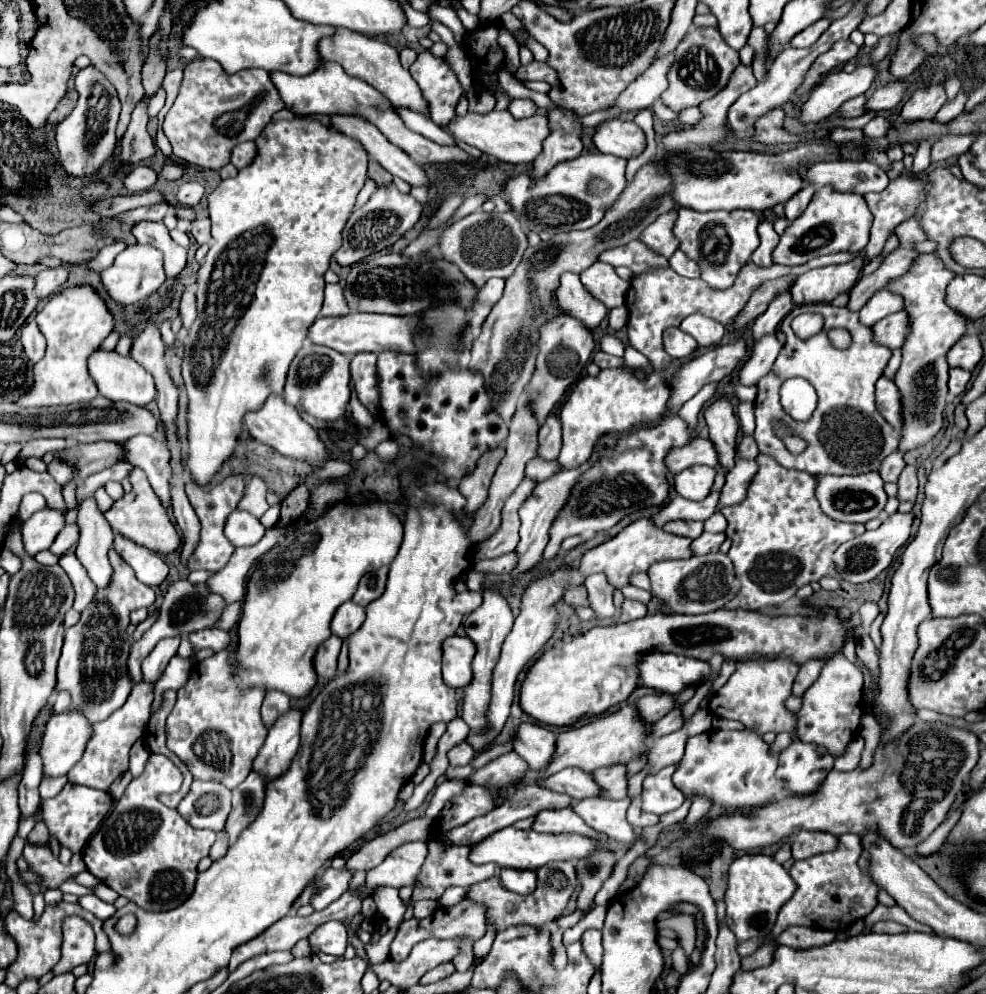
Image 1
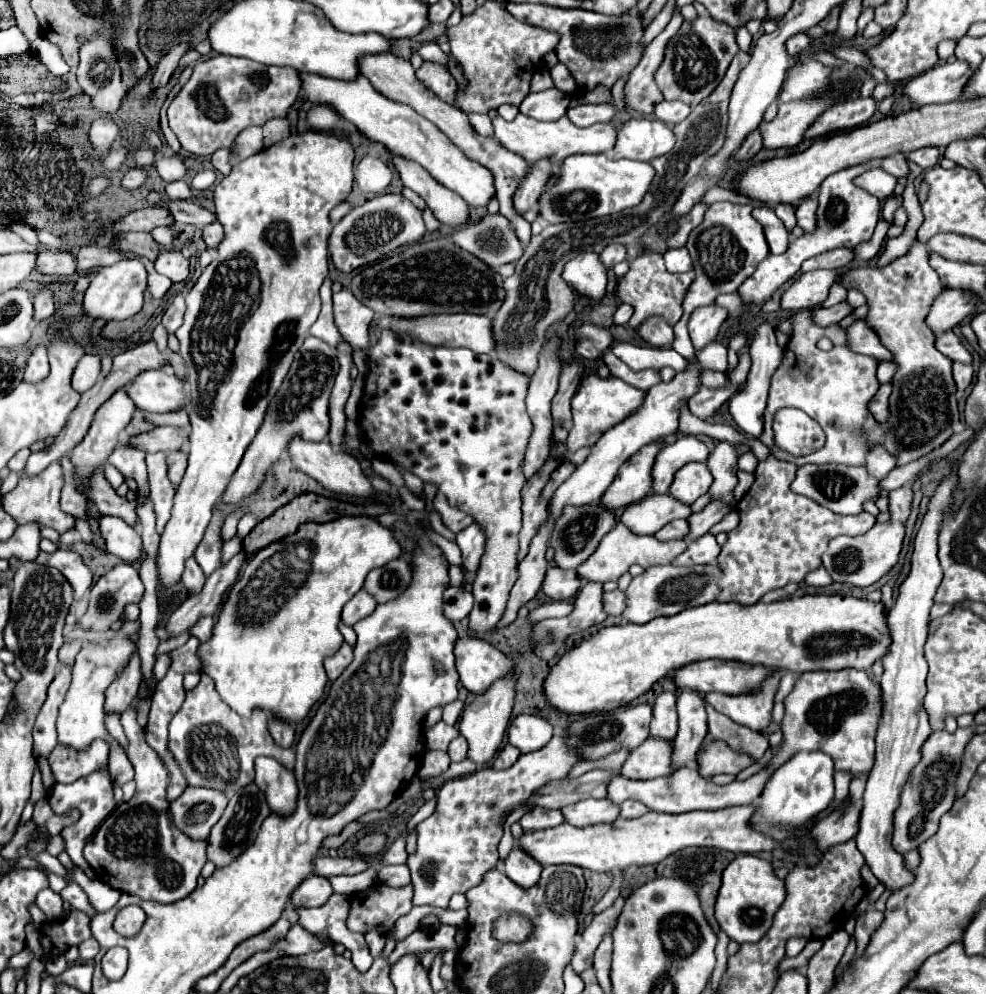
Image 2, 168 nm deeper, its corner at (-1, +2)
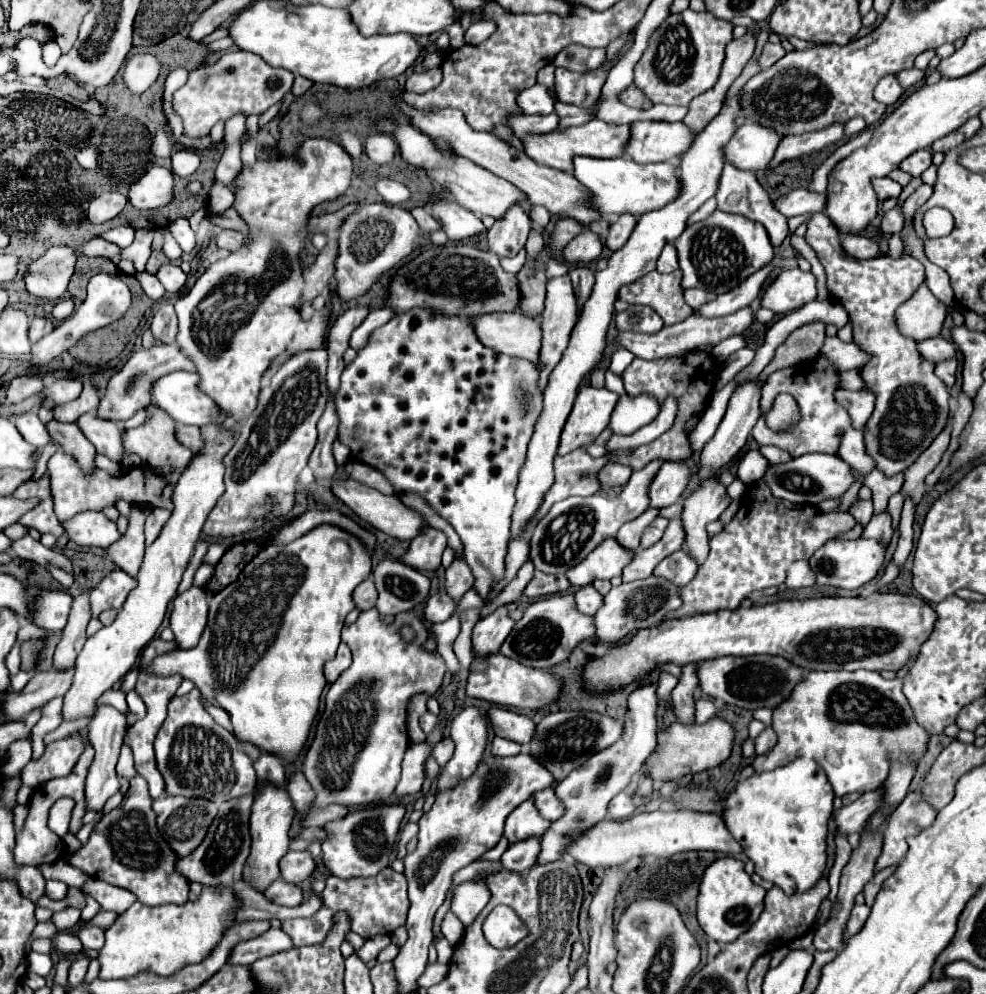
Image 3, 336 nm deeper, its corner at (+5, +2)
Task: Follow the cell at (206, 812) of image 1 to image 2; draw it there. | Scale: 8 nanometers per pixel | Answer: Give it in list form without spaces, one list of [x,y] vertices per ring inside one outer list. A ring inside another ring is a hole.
[[[187,788],[169,806],[173,824],[195,840],[209,836],[225,808],[227,796],[221,790],[211,788]]]

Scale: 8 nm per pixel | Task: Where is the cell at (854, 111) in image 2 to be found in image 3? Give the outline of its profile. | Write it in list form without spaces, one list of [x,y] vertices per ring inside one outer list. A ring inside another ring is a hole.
[[[835,124],[835,126],[829,126],[825,130],[817,130],[817,132],[811,132],[811,134],[785,136],[779,142],[779,146],[775,150],[775,156],[773,156],[767,170],[777,168],[785,160],[801,160],[805,156],[811,156],[811,154],[839,142],[841,138],[843,138],[843,124]]]

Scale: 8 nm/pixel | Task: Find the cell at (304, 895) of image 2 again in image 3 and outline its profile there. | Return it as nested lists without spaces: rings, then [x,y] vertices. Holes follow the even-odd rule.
[[[281,878],[277,882],[273,882],[263,894],[265,894],[265,898],[269,898],[269,902],[277,902],[281,906],[299,906],[301,904],[301,888],[295,884],[287,884]]]

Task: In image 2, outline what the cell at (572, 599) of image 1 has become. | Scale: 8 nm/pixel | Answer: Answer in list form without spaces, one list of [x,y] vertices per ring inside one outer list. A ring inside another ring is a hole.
[[[549,568],[545,582],[543,582],[543,592],[553,598],[553,600],[573,600],[575,594],[579,592],[581,582],[575,570],[561,570],[561,568]]]

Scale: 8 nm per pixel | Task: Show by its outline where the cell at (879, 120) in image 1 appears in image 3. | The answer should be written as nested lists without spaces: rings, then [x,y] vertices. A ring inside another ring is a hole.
[[[887,74],[879,80],[877,88],[875,88],[875,98],[887,106],[893,106],[897,100],[901,100],[901,96],[905,94],[903,86],[897,80],[897,74]]]

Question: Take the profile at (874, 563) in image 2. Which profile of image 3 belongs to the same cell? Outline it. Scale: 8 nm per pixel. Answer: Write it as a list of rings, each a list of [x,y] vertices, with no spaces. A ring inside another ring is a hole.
[[[829,540],[825,546],[821,546],[811,558],[809,566],[815,574],[817,586],[835,586],[845,590],[855,590],[869,580],[873,580],[883,564],[885,546],[881,546],[877,540]]]

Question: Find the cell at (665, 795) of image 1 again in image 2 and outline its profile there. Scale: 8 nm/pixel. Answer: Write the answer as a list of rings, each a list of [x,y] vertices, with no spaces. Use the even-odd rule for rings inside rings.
[[[683,690],[677,696],[679,732],[673,744],[671,766],[675,770],[683,766],[695,766],[695,754],[707,736],[707,712],[705,700],[691,690]]]

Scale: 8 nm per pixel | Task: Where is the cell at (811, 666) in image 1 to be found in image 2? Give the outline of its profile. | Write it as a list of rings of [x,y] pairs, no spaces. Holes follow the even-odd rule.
[[[785,672],[785,674],[783,674],[781,684],[779,684],[779,690],[777,690],[777,696],[775,696],[775,703],[783,701],[783,698],[793,690],[793,686],[795,686],[795,678],[799,678],[799,676],[793,674],[793,672]]]

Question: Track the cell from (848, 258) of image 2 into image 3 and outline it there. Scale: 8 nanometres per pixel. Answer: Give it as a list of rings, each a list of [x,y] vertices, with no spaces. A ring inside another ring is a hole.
[[[845,234],[843,236],[843,248],[849,256],[855,256],[855,258],[877,258],[877,256],[881,256],[881,246],[875,240],[865,238],[861,234]]]

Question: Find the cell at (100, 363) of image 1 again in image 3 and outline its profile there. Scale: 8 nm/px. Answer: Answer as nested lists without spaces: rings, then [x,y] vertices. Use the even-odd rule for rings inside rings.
[[[171,372],[151,388],[151,402],[165,410],[177,424],[221,424],[225,420],[217,404],[199,390],[197,374]]]

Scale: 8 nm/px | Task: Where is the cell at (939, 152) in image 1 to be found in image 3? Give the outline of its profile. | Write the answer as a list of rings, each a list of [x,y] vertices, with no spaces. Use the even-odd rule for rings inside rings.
[[[917,150],[909,158],[905,158],[899,168],[909,172],[913,178],[919,178],[929,166],[931,166],[931,152],[929,150]]]

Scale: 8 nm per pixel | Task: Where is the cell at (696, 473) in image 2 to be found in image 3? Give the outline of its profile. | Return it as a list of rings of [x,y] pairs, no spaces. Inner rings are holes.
[[[663,462],[649,486],[649,506],[665,508],[675,504],[691,480],[691,468],[683,462]]]

